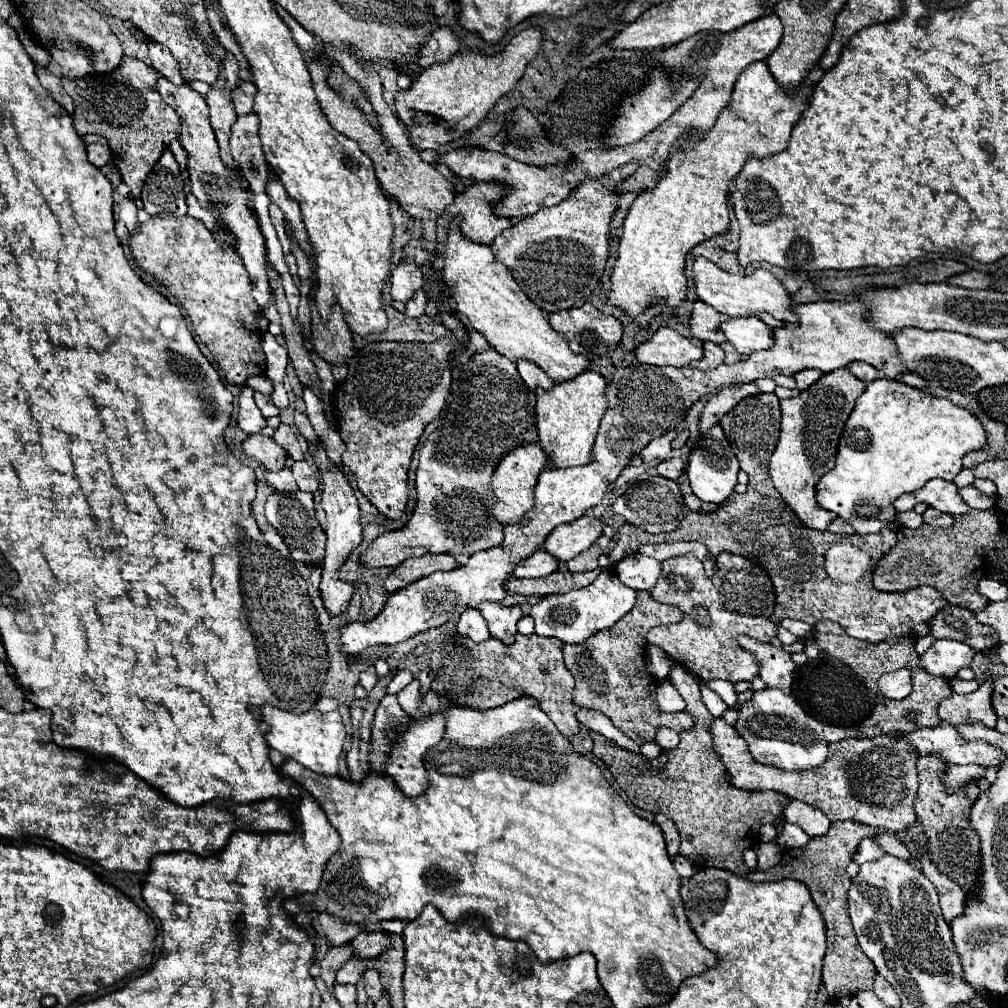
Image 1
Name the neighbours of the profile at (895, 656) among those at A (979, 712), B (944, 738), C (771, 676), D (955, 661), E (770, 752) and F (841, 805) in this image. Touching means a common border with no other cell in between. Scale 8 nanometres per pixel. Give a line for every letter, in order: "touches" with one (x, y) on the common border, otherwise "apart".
A: touches (939, 705)
B: touches (918, 728)
C: touches (793, 680)
D: touches (929, 671)
E: touches (801, 706)
F: touches (863, 736)

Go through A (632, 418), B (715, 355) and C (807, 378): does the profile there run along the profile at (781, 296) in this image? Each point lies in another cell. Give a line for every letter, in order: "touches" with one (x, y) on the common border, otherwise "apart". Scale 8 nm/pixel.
A: touches (795, 314)
B: apart
C: apart

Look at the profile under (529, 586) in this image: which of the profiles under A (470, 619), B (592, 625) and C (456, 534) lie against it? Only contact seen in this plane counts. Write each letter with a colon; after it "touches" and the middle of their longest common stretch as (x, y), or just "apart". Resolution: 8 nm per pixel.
A: apart
B: touches (571, 590)
C: apart

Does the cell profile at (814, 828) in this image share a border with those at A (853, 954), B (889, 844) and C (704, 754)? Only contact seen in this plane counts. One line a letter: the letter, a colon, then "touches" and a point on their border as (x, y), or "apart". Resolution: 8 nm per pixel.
A: touches (821, 834)
B: apart
C: touches (783, 806)

